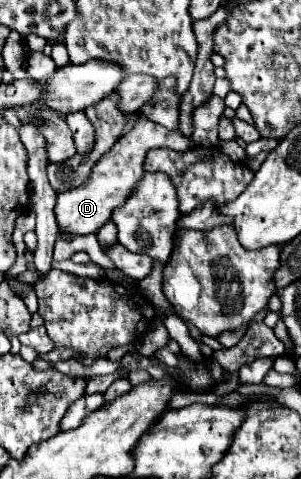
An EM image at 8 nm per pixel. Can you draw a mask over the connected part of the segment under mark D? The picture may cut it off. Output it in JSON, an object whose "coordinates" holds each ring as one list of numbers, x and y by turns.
{"coordinates":[[138,119,134,127,114,143,112,151,108,151,108,155,102,155,102,159,98,159,94,173,80,187,58,195,58,203,54,207,54,215,58,221,58,235,66,233,78,237,96,233,112,217,114,207,122,205,128,199,132,187,142,179,144,157,152,147,188,151,192,147,192,141,188,137,182,137,178,131,170,131,166,127,160,127,158,123,152,123,150,119]]}

